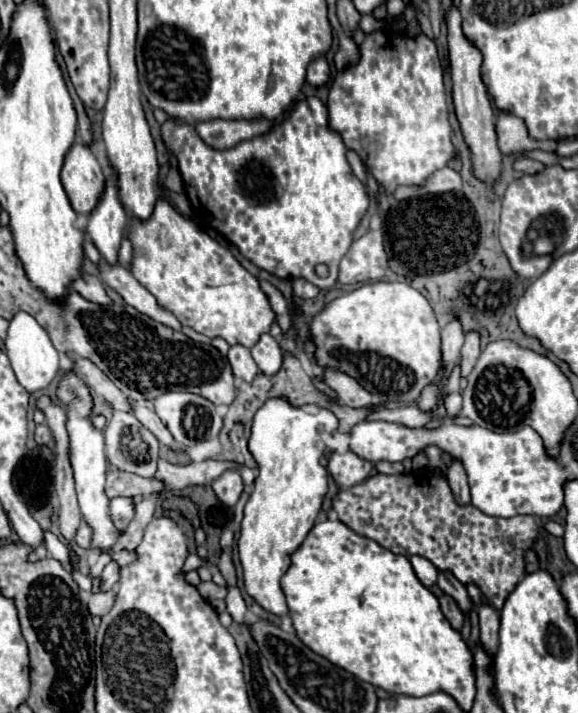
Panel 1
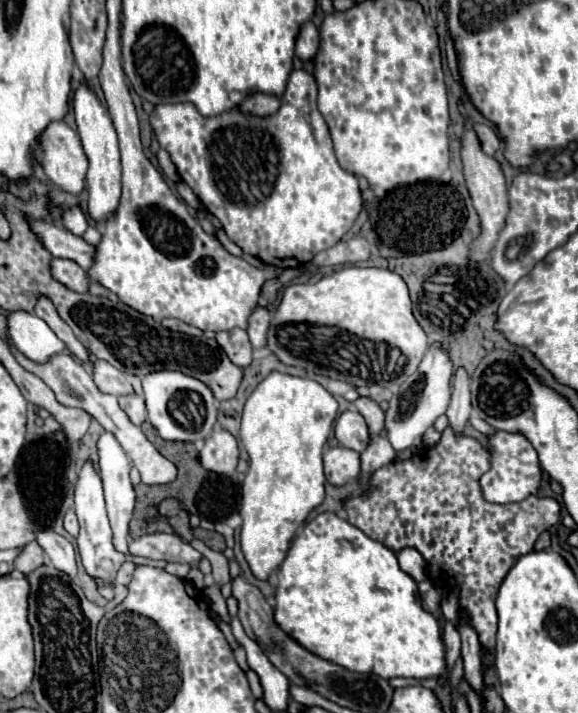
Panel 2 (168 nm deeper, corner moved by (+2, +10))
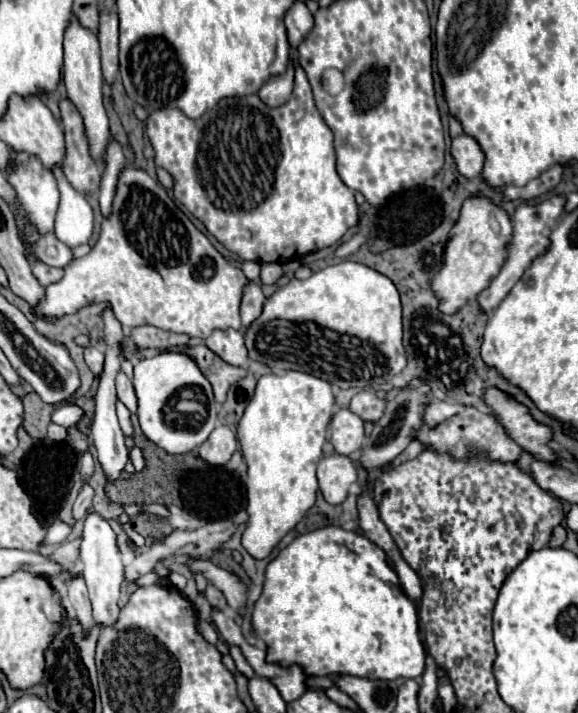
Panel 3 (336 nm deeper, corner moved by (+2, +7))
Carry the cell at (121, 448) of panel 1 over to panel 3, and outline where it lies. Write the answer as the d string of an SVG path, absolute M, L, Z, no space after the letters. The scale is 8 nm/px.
M119 372L115 378L115 384L117 384L117 398L127 406L127 410L131 414L135 414L137 412L137 396L135 396L133 382L123 372Z

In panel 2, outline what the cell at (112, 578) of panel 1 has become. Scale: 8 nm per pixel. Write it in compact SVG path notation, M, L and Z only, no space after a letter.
M103 431L99 441L97 441L97 453L99 453L99 475L103 481L103 489L105 489L105 503L107 503L107 513L109 513L109 521L113 527L113 543L117 547L117 551L127 553L127 539L129 539L129 521L133 517L133 507L135 507L135 491L133 485L129 481L129 457L125 455L123 447L119 445L117 437L111 431Z

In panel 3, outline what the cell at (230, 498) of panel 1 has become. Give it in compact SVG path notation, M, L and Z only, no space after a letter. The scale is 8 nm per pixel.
M217 426L211 432L211 436L201 444L199 456L213 466L225 466L235 450L237 450L235 434L227 426Z

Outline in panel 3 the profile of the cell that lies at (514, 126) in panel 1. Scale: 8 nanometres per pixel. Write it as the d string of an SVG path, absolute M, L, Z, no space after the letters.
M469 134L455 136L453 144L451 144L451 154L463 176L475 178L481 172L483 162L485 162L485 152L473 136L469 136Z

